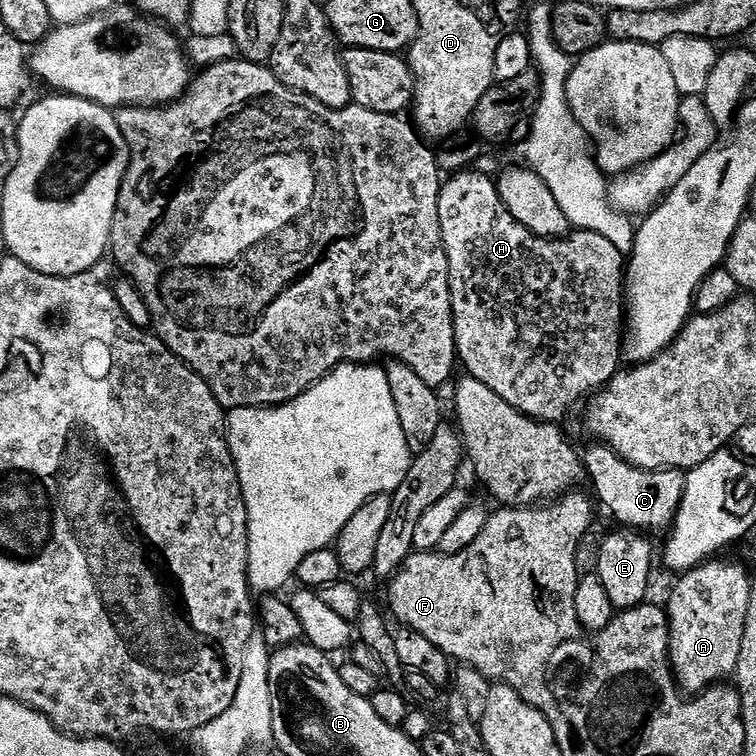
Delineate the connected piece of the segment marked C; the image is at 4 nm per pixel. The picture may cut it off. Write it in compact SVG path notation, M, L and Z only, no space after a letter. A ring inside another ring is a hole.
M596 442L593 445L588 453L583 453L584 471L590 484L592 480L595 499L604 503L605 510L620 523L617 525L628 530L671 529L684 497L685 473L674 468L662 468L659 472L635 468L607 444Z

